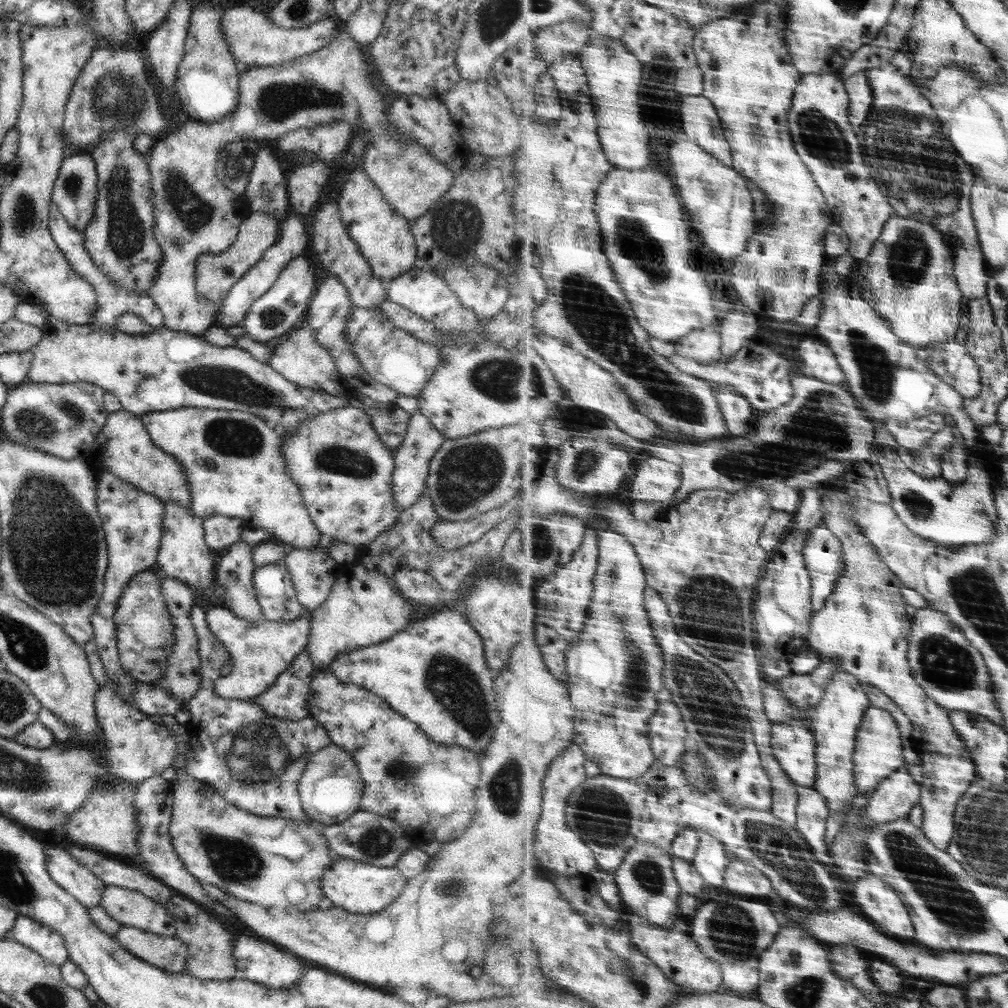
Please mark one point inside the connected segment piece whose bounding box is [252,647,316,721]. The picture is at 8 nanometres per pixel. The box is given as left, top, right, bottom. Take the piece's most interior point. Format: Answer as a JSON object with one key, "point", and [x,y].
{"point":[286,699]}

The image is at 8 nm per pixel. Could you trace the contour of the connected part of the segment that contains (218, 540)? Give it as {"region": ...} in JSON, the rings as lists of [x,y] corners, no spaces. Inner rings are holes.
{"region":[[[218,515],[203,519],[203,527],[206,544],[217,551],[240,541],[247,526],[242,519]]]}

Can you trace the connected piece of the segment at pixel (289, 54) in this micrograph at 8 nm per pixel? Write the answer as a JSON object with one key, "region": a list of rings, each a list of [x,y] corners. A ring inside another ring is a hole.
{"region":[[[230,5],[223,11],[221,28],[226,35],[226,41],[230,45],[234,59],[242,68],[275,67],[294,58],[309,55],[326,47],[339,30],[338,22],[332,19],[316,22],[307,28],[281,28],[269,17],[252,8],[238,8]]]}

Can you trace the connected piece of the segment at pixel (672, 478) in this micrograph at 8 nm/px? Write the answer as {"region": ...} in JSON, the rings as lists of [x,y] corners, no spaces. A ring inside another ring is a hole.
{"region":[[[649,456],[636,463],[636,473],[631,475],[631,497],[636,501],[643,502],[673,502],[678,490],[682,488],[682,468],[669,460],[657,456]]]}

